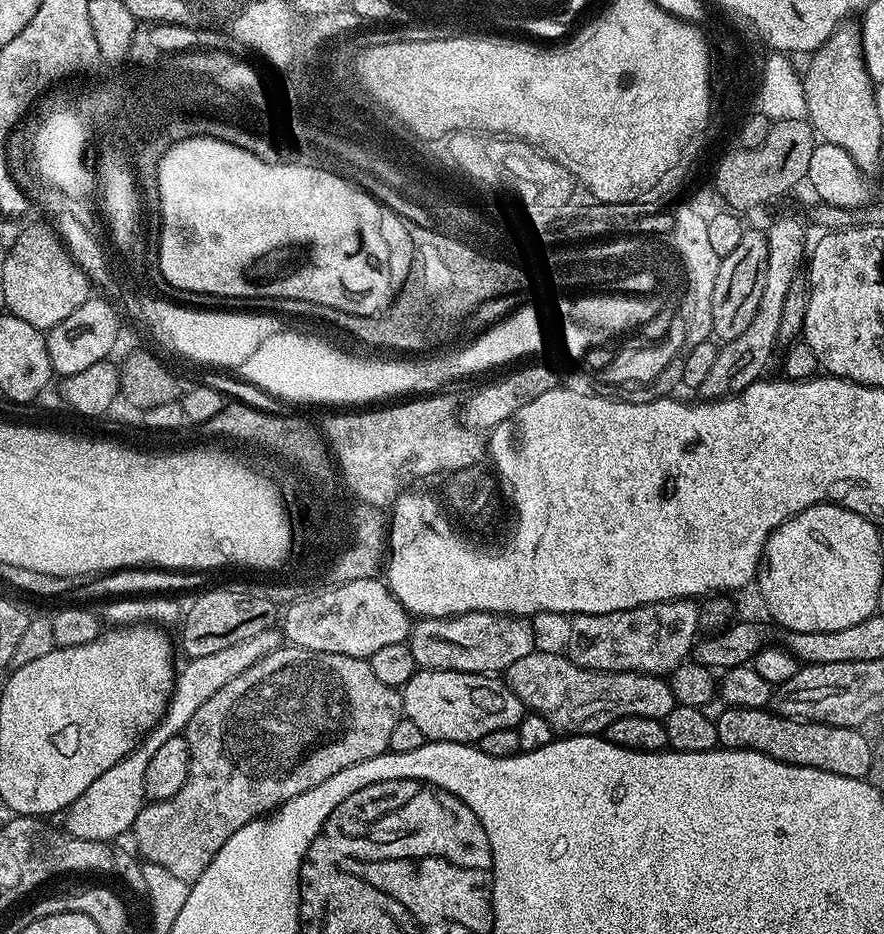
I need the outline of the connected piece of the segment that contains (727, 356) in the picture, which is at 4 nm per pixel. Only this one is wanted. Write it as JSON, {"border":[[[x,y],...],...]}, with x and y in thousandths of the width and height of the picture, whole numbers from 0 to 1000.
{"border":[[[882,231],[870,244],[869,279],[867,281],[867,302],[862,302],[862,320],[857,322],[857,332],[853,332],[853,340],[848,340],[848,349],[835,358],[835,362],[818,365],[804,393],[803,400],[790,416],[798,428],[817,428],[838,420],[855,407],[865,401],[864,393],[873,385],[873,376],[880,369],[880,348],[885,345],[885,328],[889,324],[889,315],[894,315],[894,306],[902,300],[904,289],[912,278],[912,261],[910,266],[910,244],[896,231]]]}

